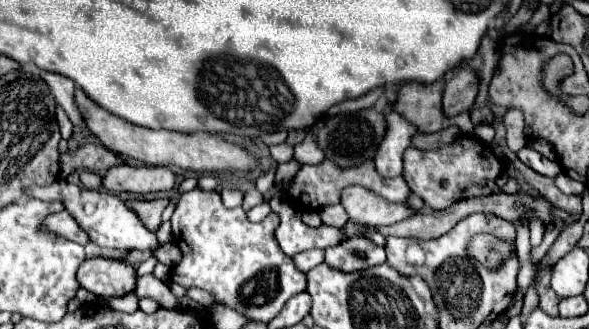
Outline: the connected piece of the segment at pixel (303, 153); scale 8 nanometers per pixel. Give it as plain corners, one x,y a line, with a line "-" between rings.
305,137
303,143
295,145
295,159
301,163
301,165
309,165
309,163
321,163
325,159
323,151
317,147
315,139
313,137

